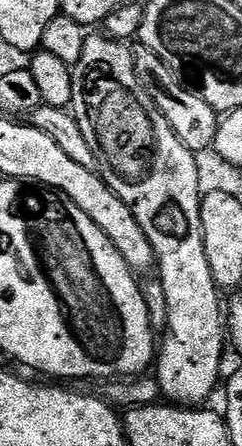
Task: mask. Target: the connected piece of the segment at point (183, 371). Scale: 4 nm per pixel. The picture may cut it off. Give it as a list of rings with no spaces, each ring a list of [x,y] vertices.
[[[106,35],[88,36],[85,43],[85,51],[81,51],[81,59],[73,67],[71,78],[73,79],[73,99],[71,100],[69,109],[75,114],[75,121],[81,127],[81,135],[85,135],[85,143],[89,143],[89,151],[93,151],[93,159],[95,160],[95,169],[103,182],[107,184],[113,192],[125,202],[133,211],[133,215],[137,219],[137,223],[141,223],[141,231],[145,231],[145,239],[149,239],[149,243],[155,252],[155,265],[159,274],[157,274],[158,283],[164,289],[165,303],[168,304],[168,319],[165,332],[161,337],[161,344],[157,349],[157,365],[159,361],[159,373],[157,372],[157,380],[159,383],[159,392],[168,402],[174,403],[179,407],[199,407],[211,397],[211,392],[215,388],[220,388],[221,377],[219,381],[219,368],[223,365],[223,341],[225,345],[225,317],[221,312],[221,303],[219,307],[219,296],[221,290],[213,279],[213,273],[209,271],[209,261],[205,259],[205,245],[203,243],[203,232],[201,231],[201,215],[199,214],[199,202],[201,200],[201,188],[199,189],[199,165],[196,154],[191,153],[181,143],[181,139],[177,139],[177,135],[173,131],[173,127],[169,127],[169,123],[165,119],[165,115],[161,115],[161,111],[151,101],[151,96],[141,88],[139,80],[135,74],[135,68],[131,62],[133,53],[126,44],[118,41],[112,41]]]

